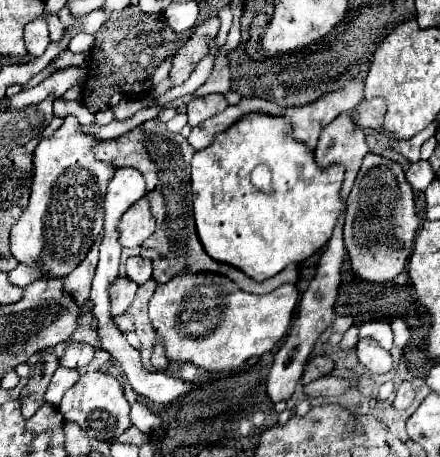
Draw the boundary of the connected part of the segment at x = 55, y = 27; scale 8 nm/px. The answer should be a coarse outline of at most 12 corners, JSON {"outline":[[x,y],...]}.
{"outline":[[51,16],[49,32],[51,42],[61,42],[65,28],[59,18]]}

